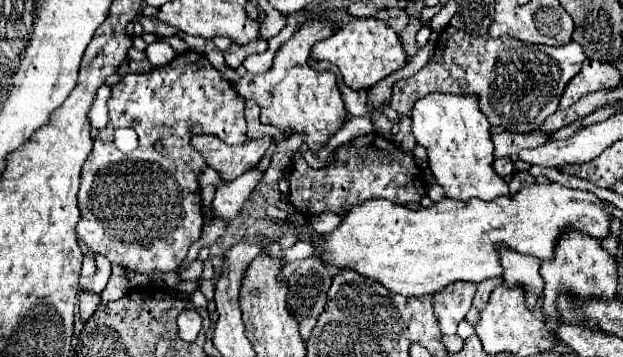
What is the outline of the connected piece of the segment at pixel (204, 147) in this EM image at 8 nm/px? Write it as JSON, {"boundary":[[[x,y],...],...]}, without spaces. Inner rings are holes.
{"boundary":[[[194,135],[190,143],[198,151],[202,151],[206,163],[212,169],[216,169],[222,175],[222,179],[228,183],[240,177],[242,173],[254,169],[268,151],[272,139],[270,137],[248,139],[242,145],[226,145],[222,139],[214,135]]]}

